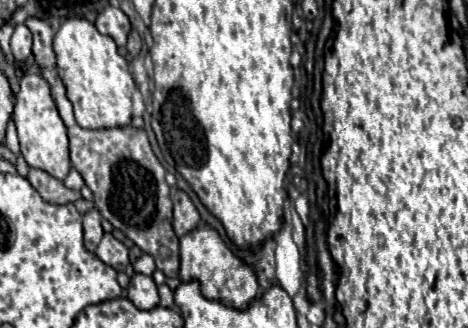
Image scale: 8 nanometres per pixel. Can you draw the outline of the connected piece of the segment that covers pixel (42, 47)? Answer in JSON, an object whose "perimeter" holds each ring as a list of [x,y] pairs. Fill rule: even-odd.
{"perimeter":[[[26,20],[34,36],[32,52],[36,56],[36,64],[40,66],[44,78],[52,86],[52,96],[56,100],[58,112],[68,128],[70,138],[70,160],[72,168],[76,168],[86,186],[94,194],[96,210],[118,230],[126,234],[142,252],[154,256],[156,268],[162,270],[168,278],[176,278],[180,270],[180,256],[178,256],[178,236],[172,230],[172,200],[170,200],[170,186],[164,180],[166,170],[160,160],[154,156],[146,130],[134,128],[100,128],[100,130],[86,130],[80,128],[72,114],[72,104],[66,98],[66,90],[56,74],[56,56],[52,52],[52,36],[50,24],[46,20]]]}

